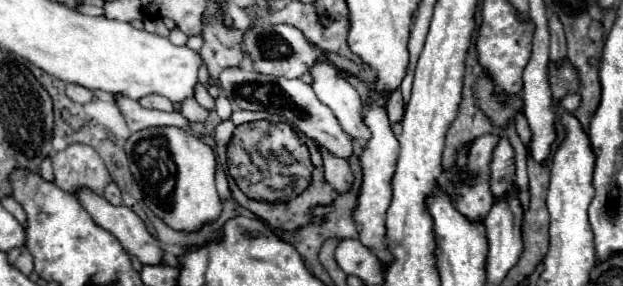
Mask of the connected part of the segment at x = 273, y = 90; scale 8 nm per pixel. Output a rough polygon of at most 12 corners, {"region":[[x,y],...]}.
{"region":[[225,68],[233,108],[263,110],[297,126],[339,158],[351,138],[299,78]]}

